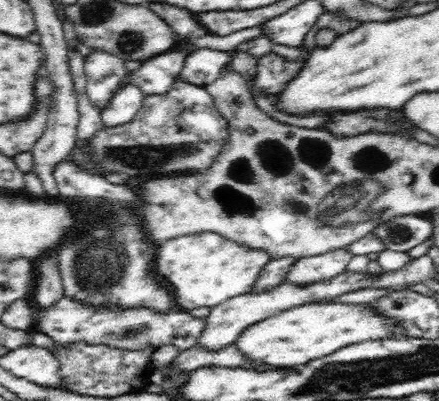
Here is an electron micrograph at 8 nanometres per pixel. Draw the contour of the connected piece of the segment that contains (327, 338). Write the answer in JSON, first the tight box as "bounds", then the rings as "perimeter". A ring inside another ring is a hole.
{"bounds":[234,304,398,368],"perimeter":[[[304,304],[287,311],[282,311],[268,319],[260,320],[248,327],[234,341],[234,347],[248,363],[253,365],[269,365],[269,367],[295,368],[310,360],[330,355],[342,347],[382,339],[382,337],[398,337],[398,328],[393,321],[372,314],[370,305],[339,305],[339,304]]]}

